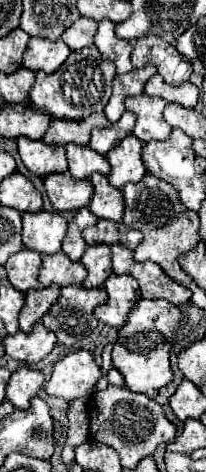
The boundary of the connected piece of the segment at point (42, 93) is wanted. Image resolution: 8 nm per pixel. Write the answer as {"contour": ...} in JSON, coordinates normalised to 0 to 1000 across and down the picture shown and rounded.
{"contour":[[[461,95],[354,108],[325,129],[248,159],[189,150],[180,172],[150,189],[141,210],[160,214],[170,227],[248,244],[257,252],[413,252],[442,239],[500,239],[529,206],[539,206],[539,176],[558,167],[558,138],[539,129],[500,125],[490,112],[471,108]]]}

